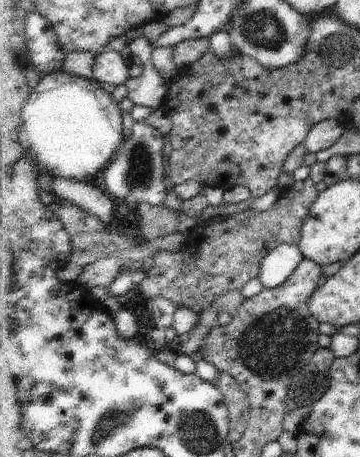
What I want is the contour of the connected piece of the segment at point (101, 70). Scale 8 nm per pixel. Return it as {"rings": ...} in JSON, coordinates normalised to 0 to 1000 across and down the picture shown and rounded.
{"rings":[[[297,109],[275,118],[267,136],[267,173],[306,186],[344,186],[364,171],[364,136],[353,114]]]}

